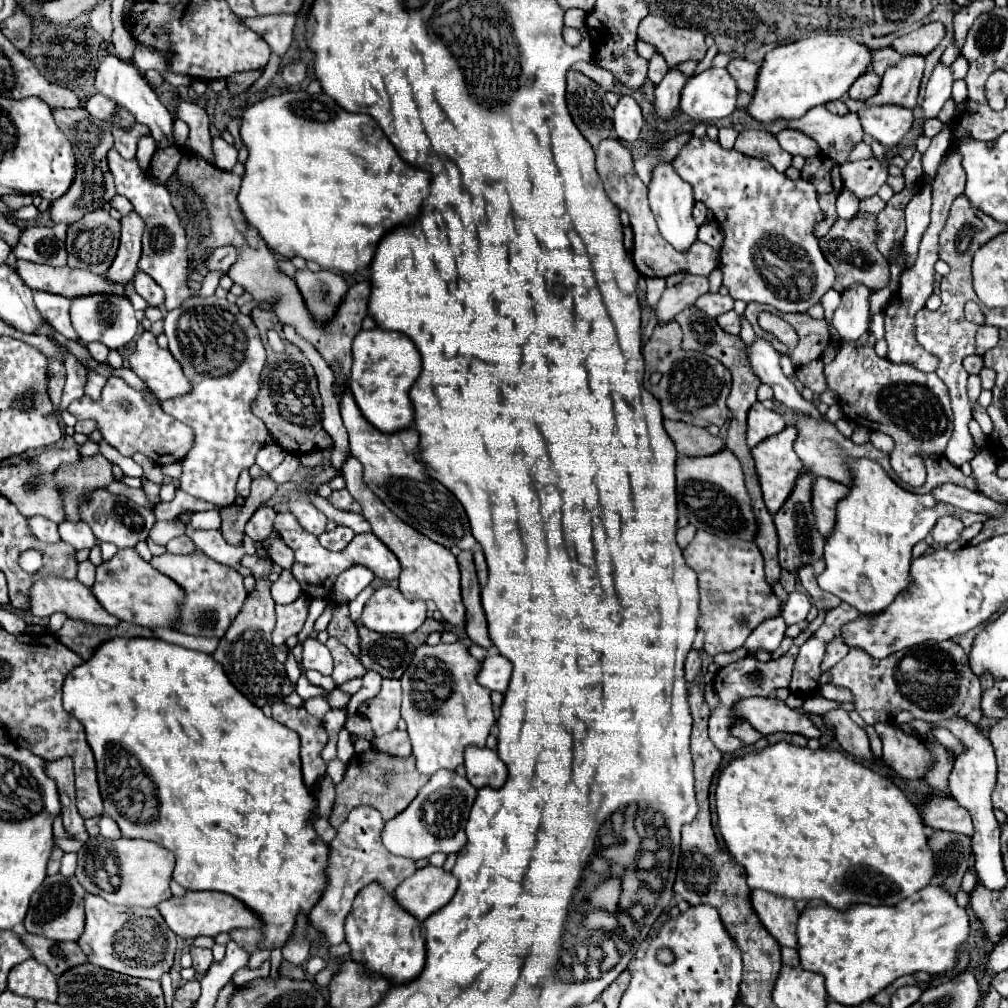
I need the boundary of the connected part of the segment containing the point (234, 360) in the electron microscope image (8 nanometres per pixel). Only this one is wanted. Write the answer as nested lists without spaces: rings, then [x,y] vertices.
[[[189,298],[179,308],[165,314],[165,334],[169,338],[169,352],[181,364],[185,376],[191,382],[191,392],[181,398],[161,402],[161,408],[193,428],[195,440],[189,454],[181,460],[181,490],[187,494],[213,502],[217,508],[235,502],[235,484],[241,470],[253,466],[257,452],[267,444],[269,430],[251,412],[251,404],[259,394],[259,376],[265,366],[265,346],[259,338],[259,330],[251,316],[241,314],[237,304],[229,304],[225,298]]]

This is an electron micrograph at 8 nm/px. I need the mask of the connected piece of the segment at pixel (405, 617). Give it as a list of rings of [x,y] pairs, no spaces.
[[[381,586],[367,600],[361,622],[381,634],[411,634],[427,618],[427,606],[421,600],[409,602],[399,588]]]

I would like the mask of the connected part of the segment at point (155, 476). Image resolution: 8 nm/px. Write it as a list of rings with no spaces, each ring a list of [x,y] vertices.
[[[133,454],[131,456],[141,468],[143,468],[143,472],[145,472],[145,478],[150,480],[156,484],[162,484],[163,482],[163,472],[161,472],[161,466],[159,464],[155,464],[153,460],[149,460],[149,458],[145,458],[143,454]]]

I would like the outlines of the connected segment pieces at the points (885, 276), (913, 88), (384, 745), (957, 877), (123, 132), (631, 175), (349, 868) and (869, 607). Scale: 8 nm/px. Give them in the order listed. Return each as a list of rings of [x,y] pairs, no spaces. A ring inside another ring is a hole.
[[[857,212],[853,220],[839,218],[831,230],[819,240],[821,252],[827,258],[827,262],[833,266],[837,280],[833,284],[833,290],[845,292],[849,286],[863,284],[871,290],[879,290],[881,286],[887,286],[889,282],[889,262],[887,258],[877,250],[877,216],[869,212]]]
[[[907,56],[899,64],[889,66],[881,78],[879,92],[873,98],[867,98],[865,106],[893,104],[903,108],[915,108],[923,68],[923,56]]]
[[[393,730],[387,736],[379,736],[373,740],[373,750],[385,752],[397,758],[407,758],[411,754],[411,742],[405,730]]]
[[[935,830],[929,836],[929,848],[935,854],[933,884],[941,884],[951,894],[957,894],[961,878],[969,868],[971,836]]]
[[[115,108],[113,116],[107,120],[109,126],[111,126],[111,134],[115,138],[115,148],[119,150],[119,154],[125,158],[125,160],[133,160],[135,158],[135,152],[137,152],[137,142],[149,134],[149,128],[143,126],[143,124],[133,124],[129,128],[121,128],[115,124],[115,116],[117,116],[119,108]]]
[[[609,138],[609,140],[599,144],[599,148],[597,148],[597,172],[603,180],[607,196],[621,210],[627,210],[627,214],[629,214],[633,236],[635,236],[633,238],[633,242],[635,242],[633,244],[633,262],[643,276],[667,278],[667,276],[677,274],[677,272],[685,272],[685,274],[691,272],[691,274],[709,276],[709,272],[719,266],[719,252],[713,250],[709,244],[703,244],[701,240],[697,240],[697,244],[693,244],[691,250],[685,250],[685,254],[681,254],[679,250],[673,250],[673,246],[669,246],[669,242],[665,242],[665,238],[659,234],[657,222],[655,222],[653,212],[651,212],[649,202],[647,202],[647,186],[641,182],[641,178],[637,176],[637,172],[633,168],[631,150],[619,138]]]
[[[359,806],[353,810],[353,814],[347,816],[347,820],[337,828],[335,840],[329,844],[329,866],[327,866],[327,884],[319,898],[319,902],[309,912],[309,922],[317,930],[317,934],[327,944],[341,944],[345,940],[345,918],[351,910],[351,904],[359,890],[365,884],[377,882],[387,892],[393,892],[405,878],[415,874],[415,860],[393,856],[389,850],[385,850],[381,842],[381,828],[383,818],[377,810],[371,806]]]
[[[847,458],[847,470],[851,474],[849,494],[837,502],[835,528],[825,538],[823,558],[827,568],[817,580],[823,590],[855,606],[861,614],[885,610],[885,606],[909,586],[911,548],[931,532],[937,518],[952,515],[962,520],[965,527],[989,519],[986,514],[966,512],[937,502],[931,494],[921,496],[903,490],[869,458]]]

